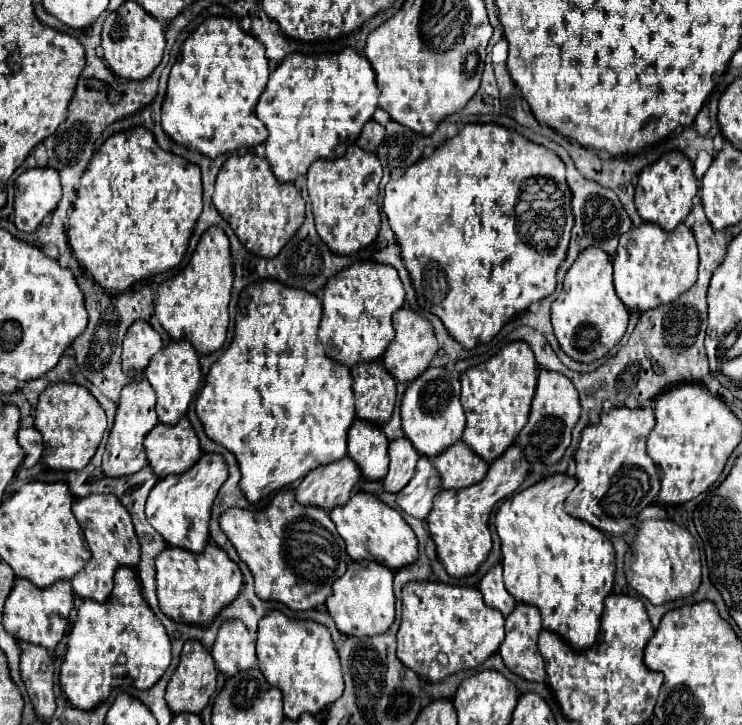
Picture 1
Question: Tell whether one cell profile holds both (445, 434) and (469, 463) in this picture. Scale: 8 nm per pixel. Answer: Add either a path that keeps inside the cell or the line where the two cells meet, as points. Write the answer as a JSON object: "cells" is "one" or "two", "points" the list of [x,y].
{"cells":"two","points":[[432,458],[437,457],[437,455],[440,455],[443,451],[457,443],[457,441],[461,440]]}

